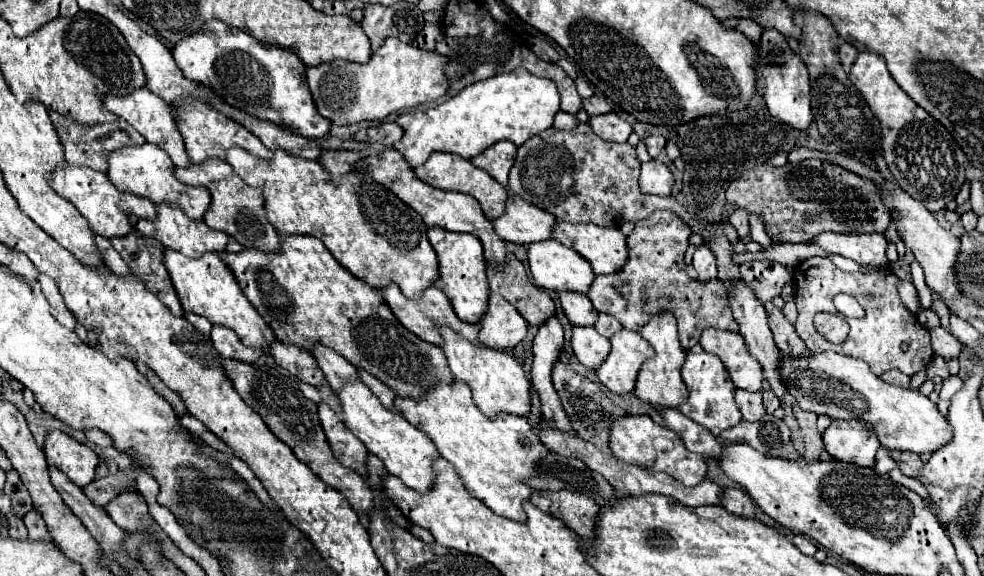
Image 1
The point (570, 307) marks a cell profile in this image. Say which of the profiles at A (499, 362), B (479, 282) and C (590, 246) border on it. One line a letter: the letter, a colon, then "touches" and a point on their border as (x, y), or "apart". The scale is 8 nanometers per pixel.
A: apart
B: apart
C: apart

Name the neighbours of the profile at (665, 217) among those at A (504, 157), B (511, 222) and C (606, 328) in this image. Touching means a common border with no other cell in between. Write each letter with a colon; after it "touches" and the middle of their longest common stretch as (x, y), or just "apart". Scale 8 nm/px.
A: apart
B: apart
C: touches (613, 317)

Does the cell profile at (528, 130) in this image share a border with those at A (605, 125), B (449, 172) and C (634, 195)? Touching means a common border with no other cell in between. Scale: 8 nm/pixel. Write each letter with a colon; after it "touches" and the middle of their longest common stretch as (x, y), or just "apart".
A: apart
B: touches (444, 151)
C: touches (534, 135)

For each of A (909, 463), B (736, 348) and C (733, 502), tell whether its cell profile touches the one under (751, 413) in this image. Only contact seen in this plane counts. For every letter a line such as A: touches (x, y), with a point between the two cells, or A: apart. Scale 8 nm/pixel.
A: apart
B: touches (748, 390)
C: apart

